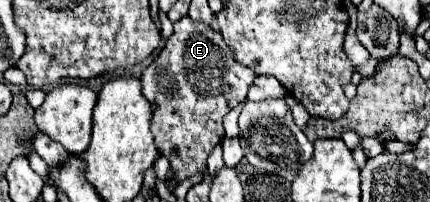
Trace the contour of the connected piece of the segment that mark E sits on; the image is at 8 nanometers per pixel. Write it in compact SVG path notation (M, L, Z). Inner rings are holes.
M184 16L174 22L172 36L142 72L142 92L154 104L150 130L160 156L168 158L172 182L180 184L194 174L206 172L210 152L224 140L222 118L242 100L256 74L238 64L234 50L212 26Z

